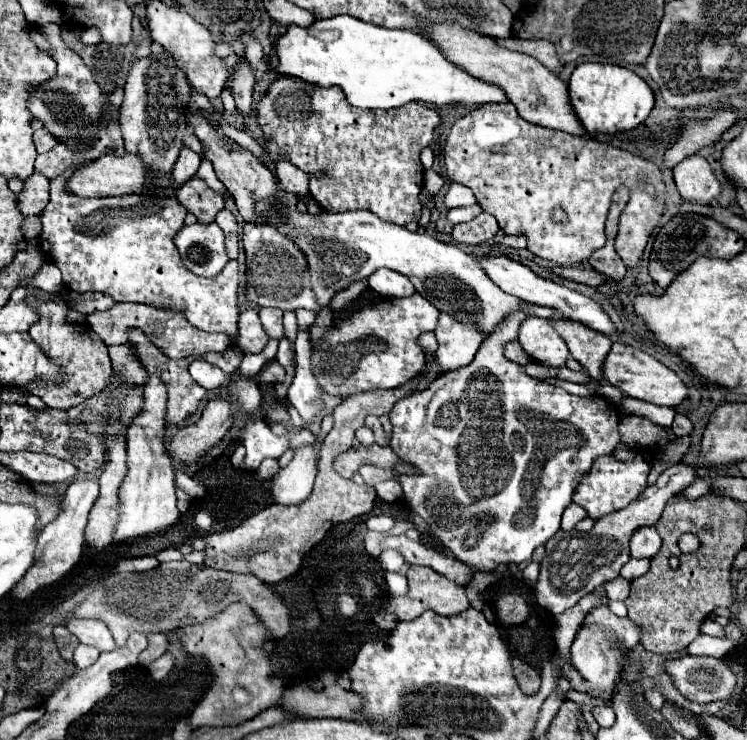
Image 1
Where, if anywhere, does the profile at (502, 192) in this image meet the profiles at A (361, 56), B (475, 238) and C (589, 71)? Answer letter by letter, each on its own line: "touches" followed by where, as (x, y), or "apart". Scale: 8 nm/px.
A: touches (490, 102)
B: touches (494, 218)
C: touches (597, 137)

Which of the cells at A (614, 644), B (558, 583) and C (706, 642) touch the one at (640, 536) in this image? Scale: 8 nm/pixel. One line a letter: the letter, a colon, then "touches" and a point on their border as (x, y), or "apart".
A: apart
B: touches (632, 535)
C: apart

